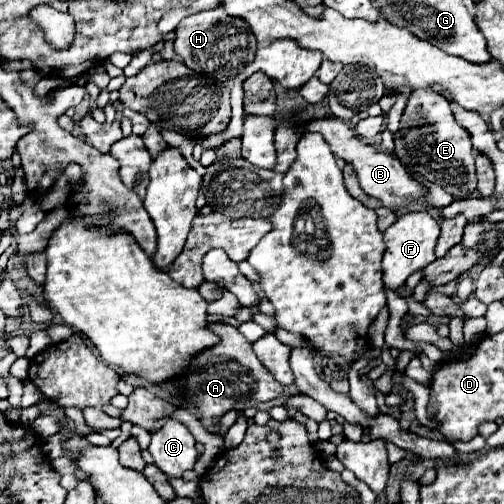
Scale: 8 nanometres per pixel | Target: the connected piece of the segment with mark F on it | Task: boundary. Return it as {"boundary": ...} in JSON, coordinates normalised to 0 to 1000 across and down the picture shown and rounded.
{"boundary":[[[813,421],[794,429],[766,460],[762,460],[762,480],[770,488],[762,516],[758,516],[758,536],[762,536],[762,567],[770,575],[794,571],[813,544],[825,536],[837,536],[853,520],[865,516],[861,508],[861,488],[873,468],[873,444],[849,425],[849,421]]]}

